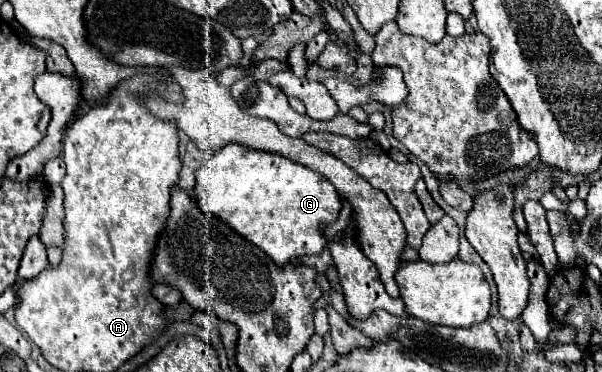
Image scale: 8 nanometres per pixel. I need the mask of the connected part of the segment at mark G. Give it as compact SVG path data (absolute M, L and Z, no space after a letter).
M228 144L216 150L214 156L198 170L196 194L204 212L208 212L210 216L218 216L226 224L234 226L238 234L254 242L278 264L286 264L294 256L320 254L328 244L326 226L330 226L342 210L340 194L336 192L332 182L326 180L322 174L298 162L290 162L280 154L262 152L240 144Z

